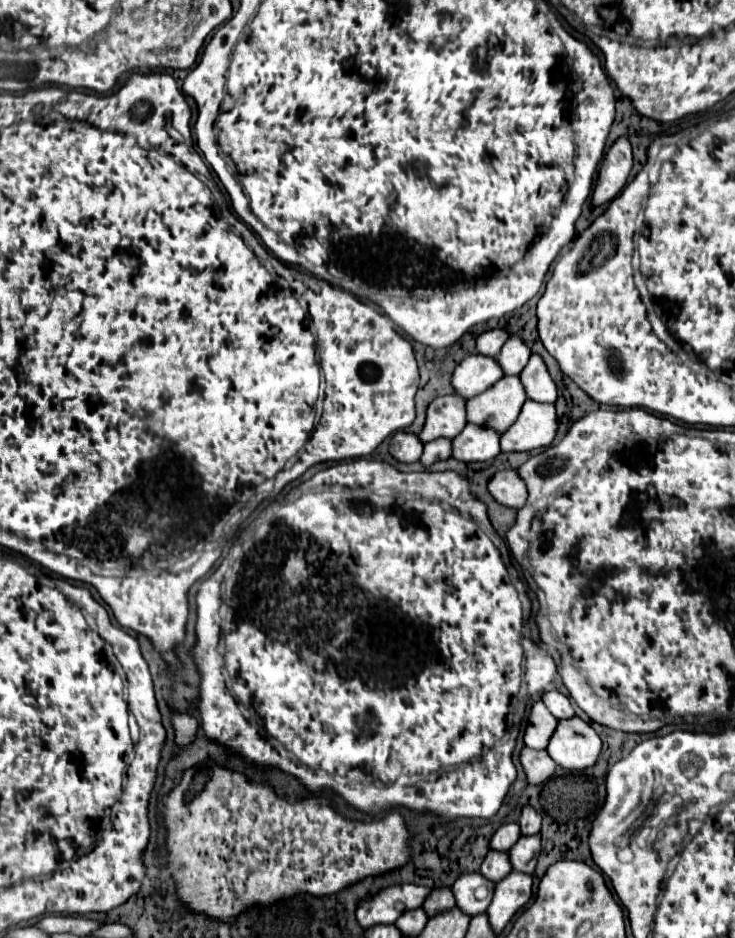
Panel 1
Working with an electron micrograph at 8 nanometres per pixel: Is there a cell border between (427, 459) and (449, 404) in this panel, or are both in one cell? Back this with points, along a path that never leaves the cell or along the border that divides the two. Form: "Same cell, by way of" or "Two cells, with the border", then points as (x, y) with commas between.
Two cells, with the border (425, 444), (429, 443), (430, 441), (433, 441), (434, 439), (439, 439), (440, 437), (447, 437), (448, 439), (452, 440)

